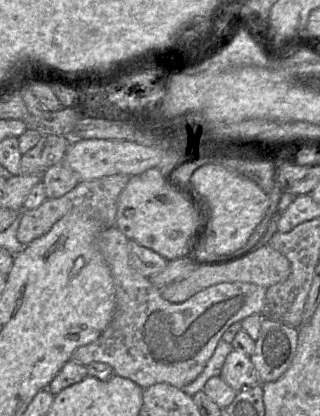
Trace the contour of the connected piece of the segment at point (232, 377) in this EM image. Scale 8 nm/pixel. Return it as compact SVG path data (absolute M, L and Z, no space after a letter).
M232 350L225 359L220 377L236 392L260 384L259 375L244 352Z

